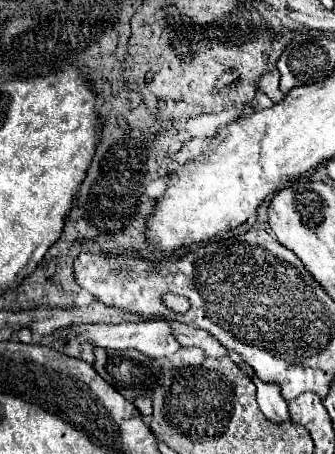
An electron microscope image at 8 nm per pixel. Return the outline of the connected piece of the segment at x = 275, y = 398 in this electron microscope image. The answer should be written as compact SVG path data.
M254 378L254 384L256 384L256 400L258 400L258 406L264 412L264 416L274 424L290 422L288 404L280 396L278 386L264 384L264 382L260 382L260 378Z

